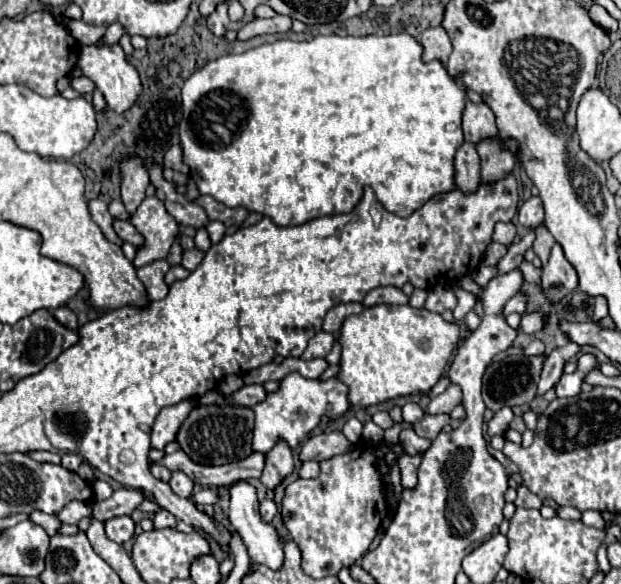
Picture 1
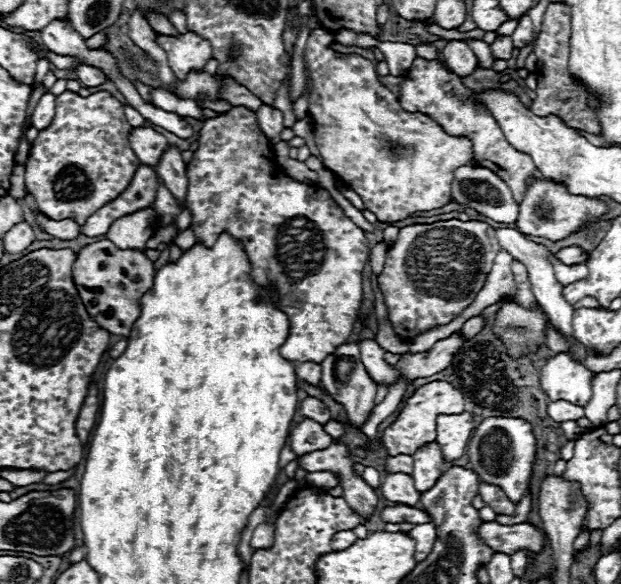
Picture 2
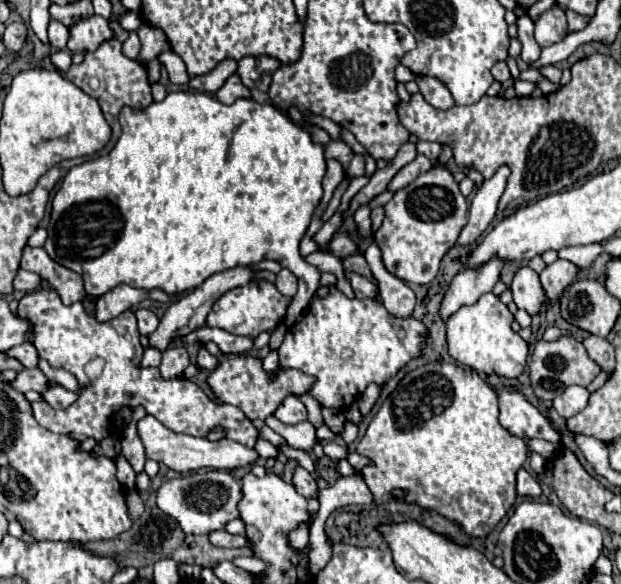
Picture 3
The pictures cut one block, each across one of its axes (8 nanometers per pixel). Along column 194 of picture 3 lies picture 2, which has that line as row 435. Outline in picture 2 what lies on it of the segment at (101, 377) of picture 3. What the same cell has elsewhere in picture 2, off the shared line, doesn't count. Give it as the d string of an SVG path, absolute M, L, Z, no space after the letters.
M436 380L436 382L420 386L414 392L414 396L408 398L408 402L402 408L396 422L384 430L382 442L386 446L386 452L390 456L398 456L404 452L408 452L412 456L420 446L436 440L436 418L440 414L460 414L460 412L464 412L464 396L452 384Z

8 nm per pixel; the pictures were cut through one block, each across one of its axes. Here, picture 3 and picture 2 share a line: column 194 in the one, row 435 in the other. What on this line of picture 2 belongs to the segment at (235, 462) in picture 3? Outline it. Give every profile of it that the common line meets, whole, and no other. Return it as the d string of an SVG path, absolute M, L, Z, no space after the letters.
M470 412L462 414L442 414L436 420L436 442L442 446L446 462L460 458L466 452L468 440L474 430L474 420Z

